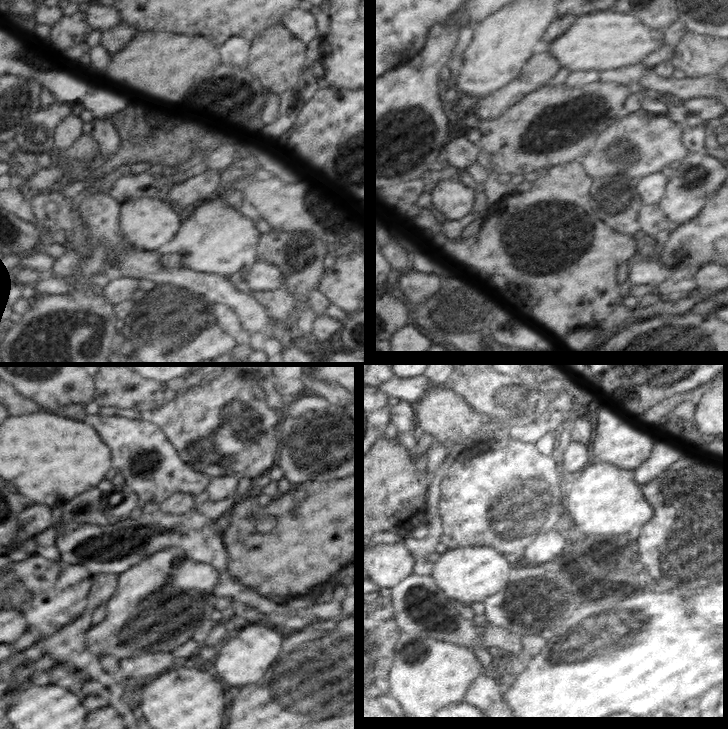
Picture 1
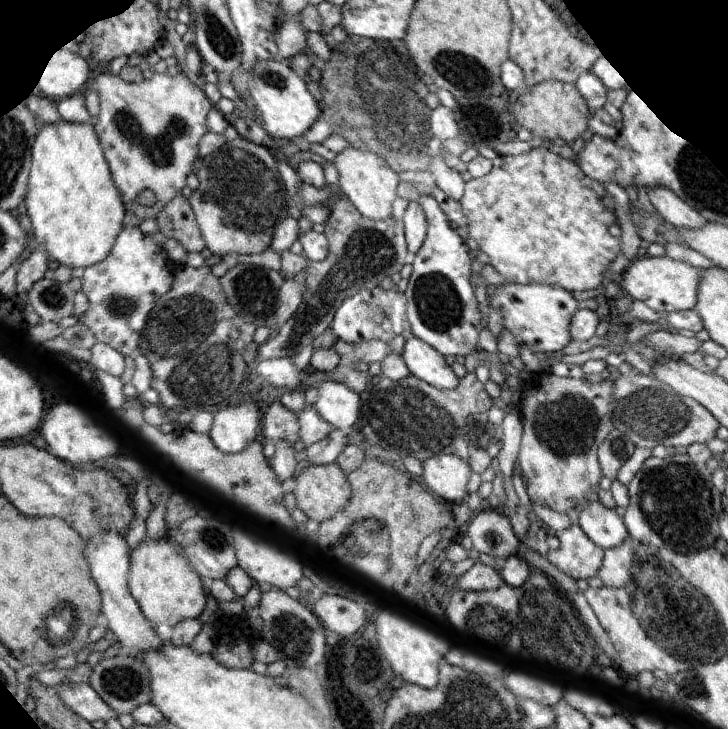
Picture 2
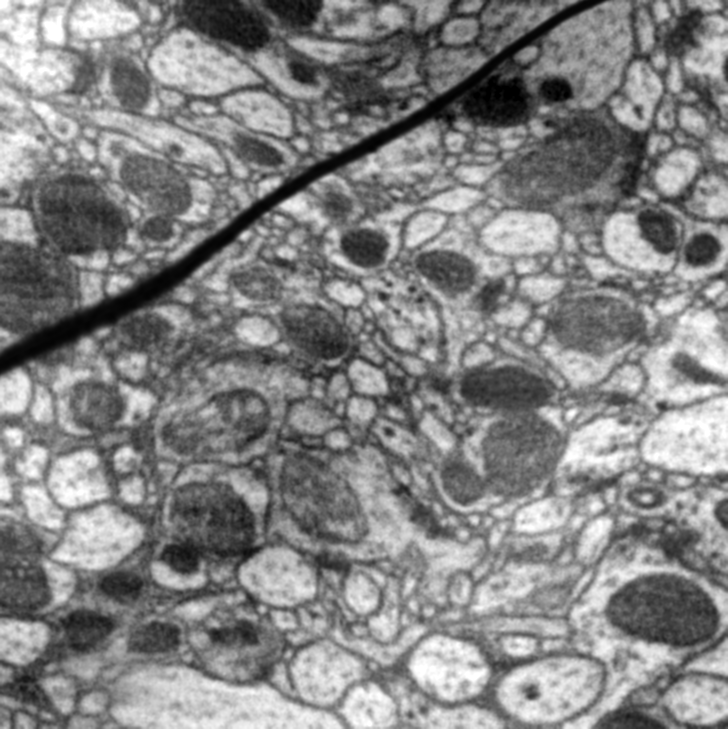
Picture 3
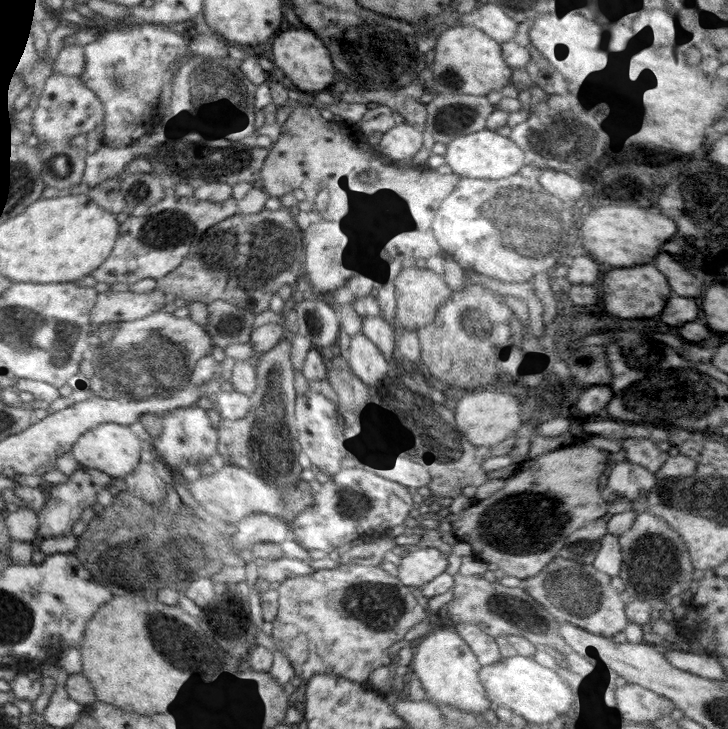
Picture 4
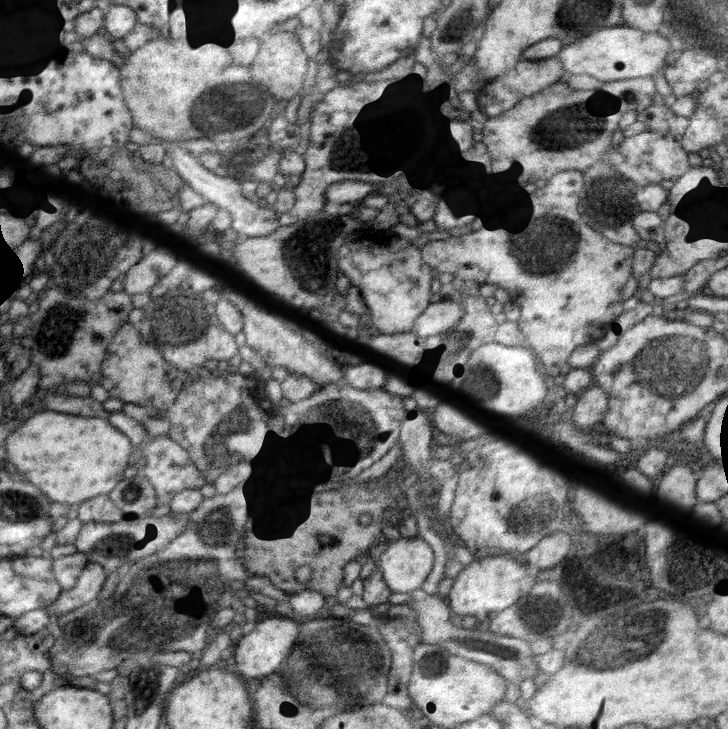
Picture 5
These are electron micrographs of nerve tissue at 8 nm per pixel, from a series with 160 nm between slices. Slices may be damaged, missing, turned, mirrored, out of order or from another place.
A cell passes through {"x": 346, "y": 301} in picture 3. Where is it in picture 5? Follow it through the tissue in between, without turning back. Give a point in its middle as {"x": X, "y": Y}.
{"x": 441, "y": 316}

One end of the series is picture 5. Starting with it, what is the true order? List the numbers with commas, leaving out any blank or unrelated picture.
5, 1, 4, 2, 3

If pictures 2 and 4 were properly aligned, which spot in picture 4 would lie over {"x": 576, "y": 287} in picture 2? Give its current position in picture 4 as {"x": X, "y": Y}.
{"x": 403, "y": 598}

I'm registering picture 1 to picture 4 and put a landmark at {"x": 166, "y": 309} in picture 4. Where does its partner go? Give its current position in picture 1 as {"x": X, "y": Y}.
{"x": 163, "y": 384}

